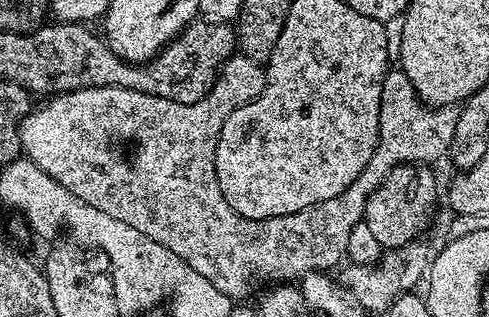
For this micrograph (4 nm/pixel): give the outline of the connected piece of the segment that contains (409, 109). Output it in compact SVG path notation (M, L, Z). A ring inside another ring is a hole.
M235 52L222 66L212 89L199 102L192 104L180 104L155 94L145 94L136 92L132 88L120 88L119 86L86 86L82 90L69 90L66 94L56 94L49 100L43 101L46 103L39 110L38 107L31 109L30 113L22 119L22 125L18 127L20 150L29 161L36 163L48 176L52 176L52 180L56 180L61 186L68 188L68 192L72 192L77 198L84 200L84 204L92 204L92 208L100 208L100 212L108 212L108 216L116 216L116 220L124 220L124 224L132 224L132 228L136 228L136 232L144 232L144 236L152 236L152 240L156 240L156 244L164 244L164 248L172 248L172 252L176 252L176 256L180 256L180 260L184 260L192 269L200 272L200 276L204 276L204 280L208 280L208 284L212 284L212 288L220 288L220 292L224 292L224 296L228 296L232 300L246 300L250 289L257 284L258 278L267 278L270 284L282 284L287 280L300 280L306 274L333 271L333 266L341 267L347 257L348 238L352 230L365 219L368 200L381 188L384 179L398 166L434 164L437 158L445 159L452 144L452 132L456 132L456 120L458 119L458 110L453 106L435 108L421 102L418 93L414 91L412 84L407 80L406 73L401 68L391 69L384 80L384 88L380 92L380 132L378 133L376 152L372 156L372 160L368 160L368 168L364 168L361 176L343 194L328 200L322 206L313 206L304 212L276 216L268 220L248 220L233 210L228 204L228 200L224 200L224 192L220 192L220 184L216 180L216 140L220 140L224 120L228 120L228 116L232 116L232 112L236 112L236 108L248 104L253 98L260 97L265 86L265 69L259 63L246 57L245 53ZM110 138L134 138L134 159L129 162L124 155L117 154L110 147Z

